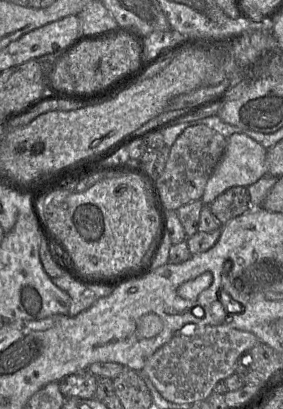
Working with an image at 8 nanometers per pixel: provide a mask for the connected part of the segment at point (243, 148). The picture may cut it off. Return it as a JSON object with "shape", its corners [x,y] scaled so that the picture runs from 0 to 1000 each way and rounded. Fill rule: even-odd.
{"shape":[[[859,320],[802,340],[788,381],[749,421],[714,477],[721,501],[742,501],[816,457],[876,457],[943,425],[943,364]]]}

